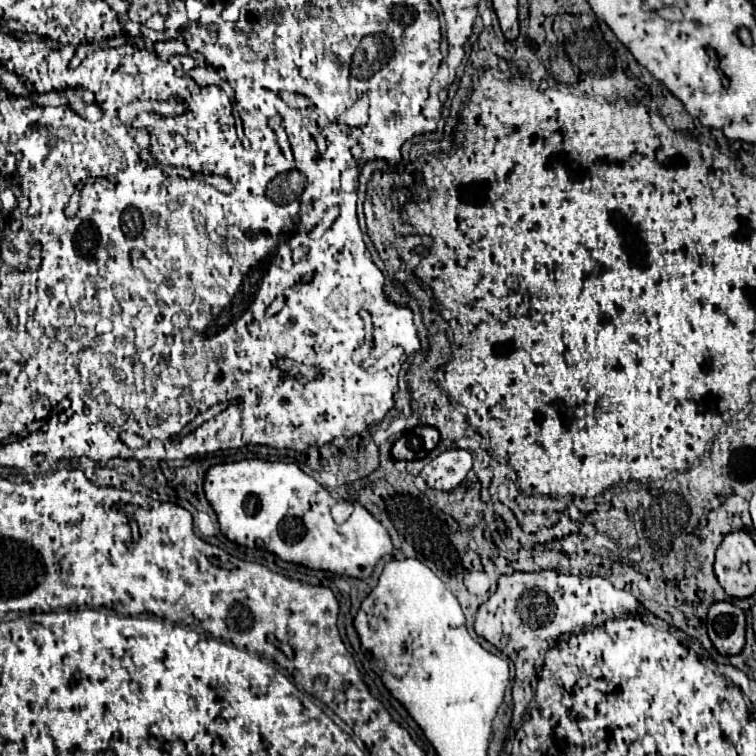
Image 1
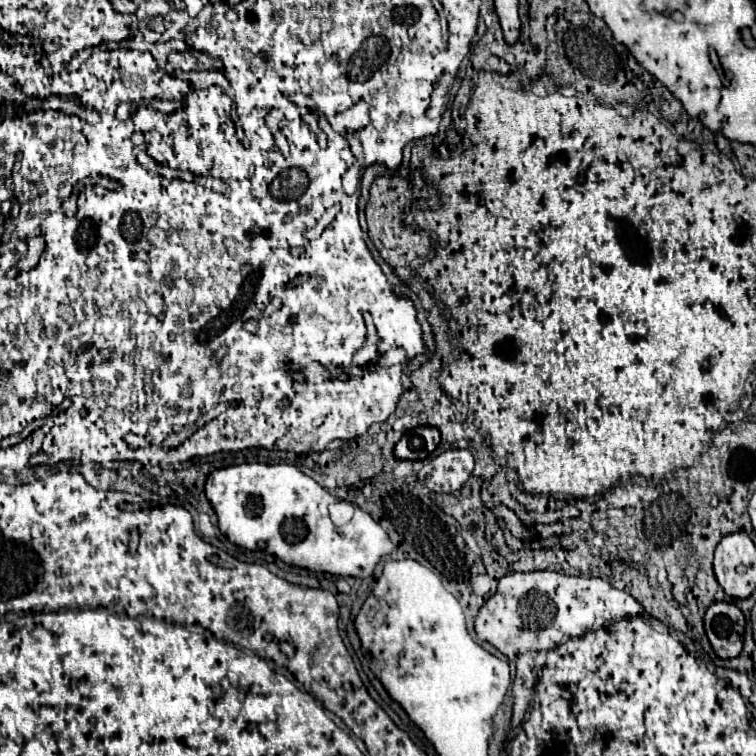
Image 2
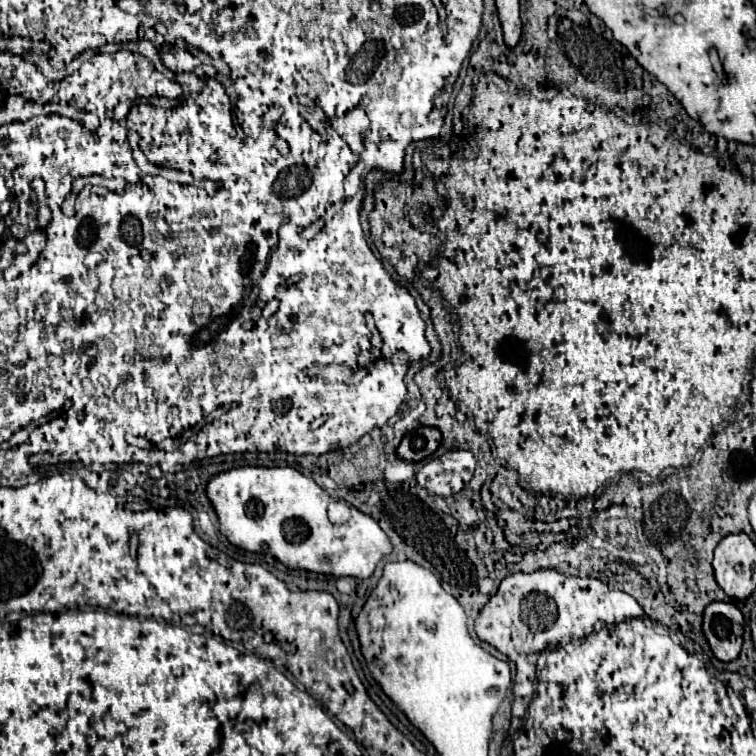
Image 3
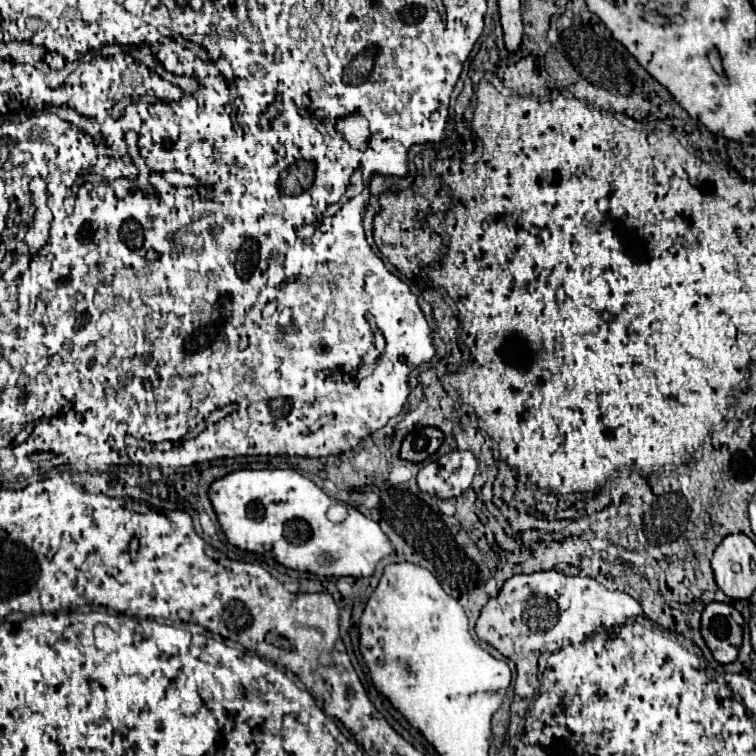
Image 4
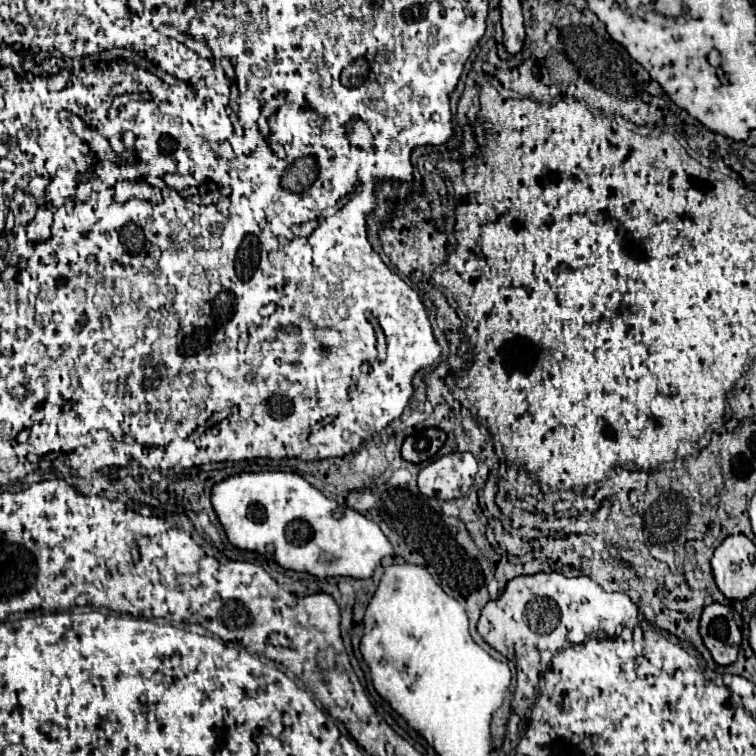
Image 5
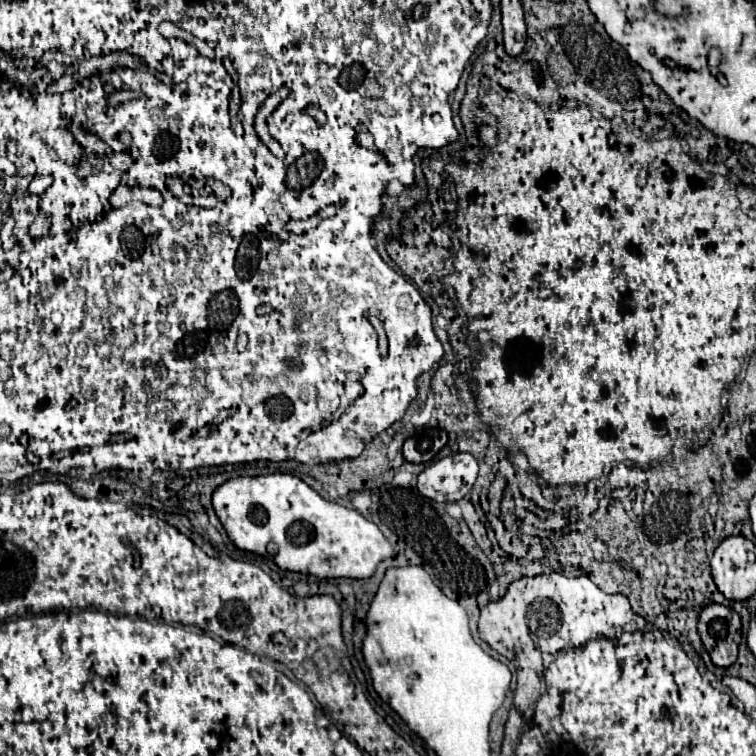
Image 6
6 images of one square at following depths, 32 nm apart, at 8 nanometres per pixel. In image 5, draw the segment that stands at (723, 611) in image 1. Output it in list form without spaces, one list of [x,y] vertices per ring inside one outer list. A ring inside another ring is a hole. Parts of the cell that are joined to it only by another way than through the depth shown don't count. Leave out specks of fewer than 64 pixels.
[[[710,604],[700,618],[700,634],[704,646],[710,650],[718,666],[730,666],[736,662],[742,640],[742,618],[732,606]]]

